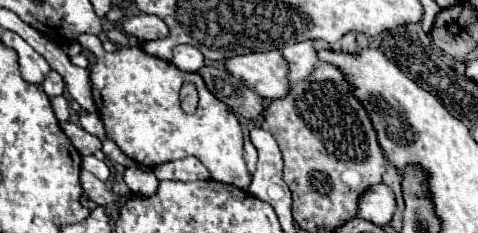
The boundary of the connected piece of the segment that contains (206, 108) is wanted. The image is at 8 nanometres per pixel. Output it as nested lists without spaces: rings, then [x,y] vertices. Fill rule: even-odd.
[[[129,46],[101,56],[91,66],[91,84],[105,136],[137,164],[155,168],[171,160],[195,156],[207,166],[213,180],[247,190],[251,176],[243,160],[241,124],[237,116],[207,90],[199,74],[183,72],[167,60],[145,54],[139,46]],[[185,82],[193,82],[199,90],[199,106],[193,114],[185,114],[179,106],[179,88]]]

